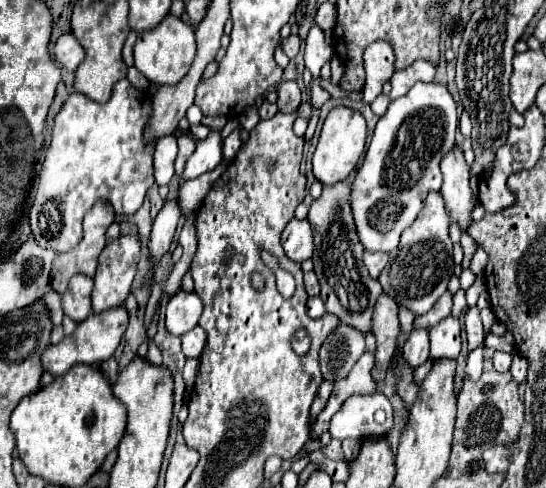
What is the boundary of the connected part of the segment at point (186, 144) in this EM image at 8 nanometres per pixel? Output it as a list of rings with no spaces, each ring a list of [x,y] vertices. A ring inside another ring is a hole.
[[[186,136],[178,137],[177,142],[179,145],[179,150],[175,161],[175,175],[178,180],[180,180],[184,166],[186,164],[186,160],[188,160],[188,158],[195,150],[195,143],[193,140],[187,138]]]

